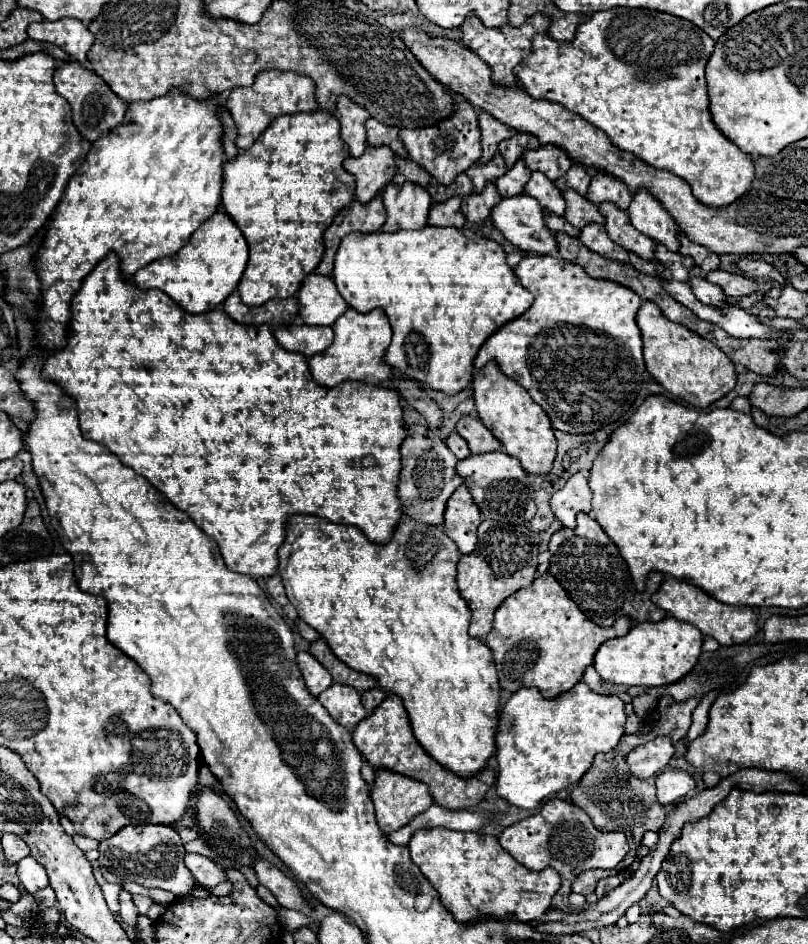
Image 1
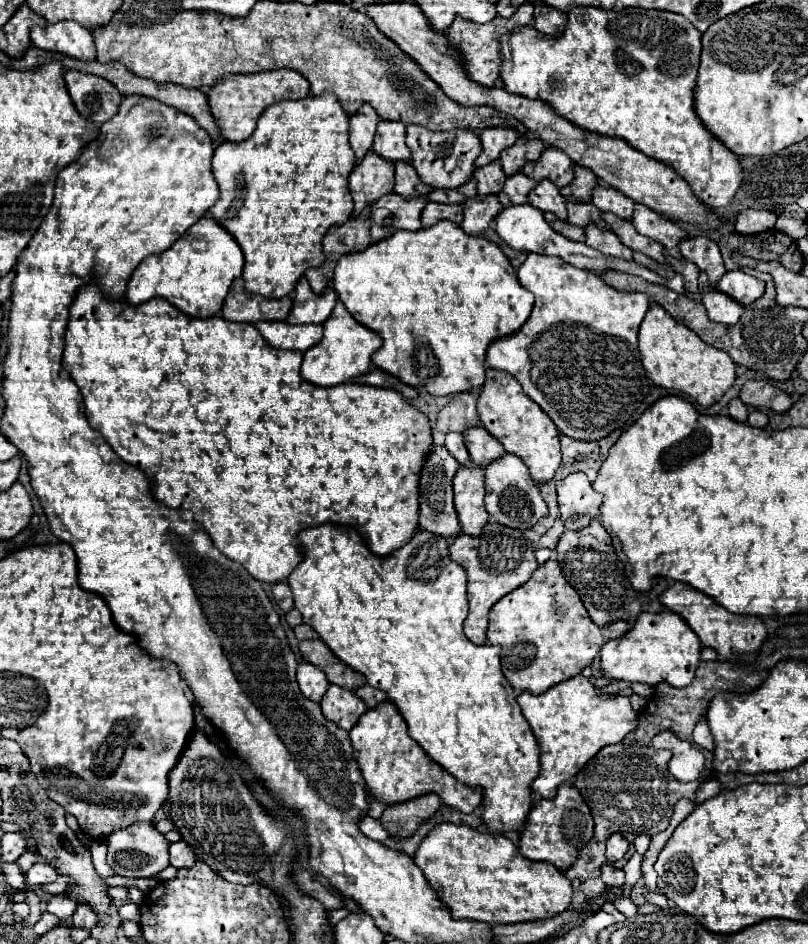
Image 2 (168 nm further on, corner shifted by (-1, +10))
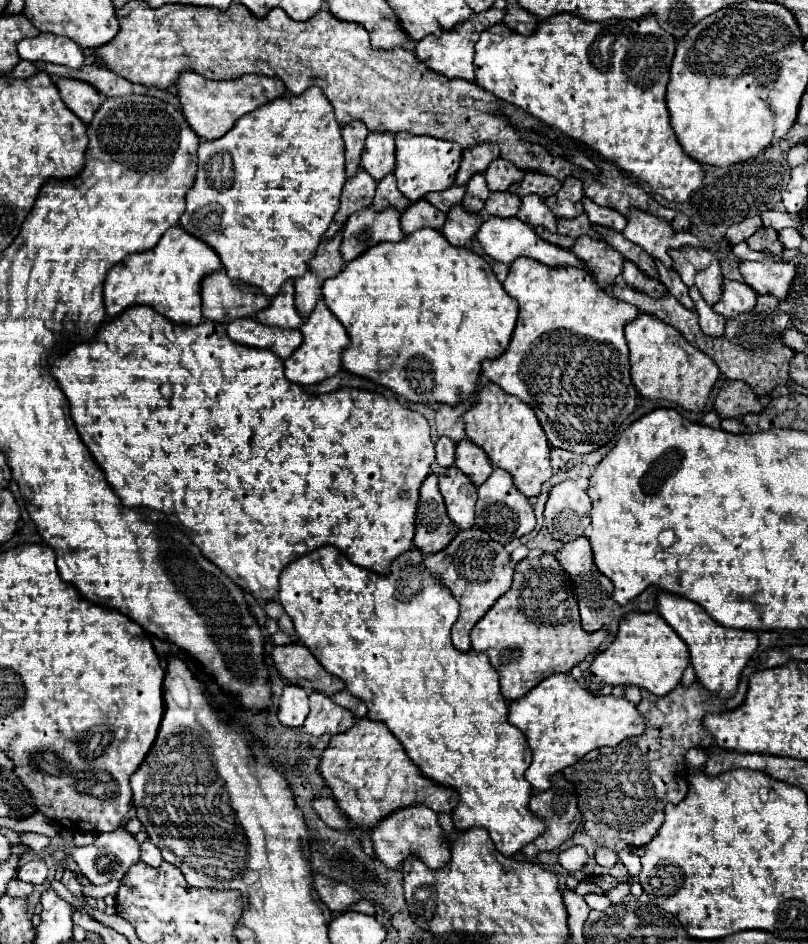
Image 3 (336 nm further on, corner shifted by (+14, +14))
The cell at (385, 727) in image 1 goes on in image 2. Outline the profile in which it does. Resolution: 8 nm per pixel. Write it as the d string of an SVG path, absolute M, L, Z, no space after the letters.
M386 700L384 704L378 704L356 722L356 726L350 730L350 742L354 748L354 756L360 764L360 772L366 780L368 792L380 798L384 804L396 804L426 792L436 792L446 806L470 814L482 802L480 786L472 788L458 782L442 766L438 766L420 748L420 744L416 744L416 740L410 738L402 714L390 700Z

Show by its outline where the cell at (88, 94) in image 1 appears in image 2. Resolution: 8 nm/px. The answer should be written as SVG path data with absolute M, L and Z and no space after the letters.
M66 70L64 80L76 110L86 120L104 124L118 112L124 96L108 80L92 74L82 74L78 70Z

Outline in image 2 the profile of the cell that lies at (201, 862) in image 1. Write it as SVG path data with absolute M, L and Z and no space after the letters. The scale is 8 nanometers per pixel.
M180 840L170 846L170 864L176 868L188 868L188 864L196 864L196 854L188 848L188 842Z

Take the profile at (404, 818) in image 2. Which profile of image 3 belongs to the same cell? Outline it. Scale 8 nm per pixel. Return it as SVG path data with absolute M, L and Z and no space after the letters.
M411 806L393 812L385 820L381 820L377 828L373 828L371 840L377 858L391 870L397 870L407 858L417 858L431 870L443 868L451 860L449 840L447 836L443 836L443 830L437 822L437 814L425 806Z

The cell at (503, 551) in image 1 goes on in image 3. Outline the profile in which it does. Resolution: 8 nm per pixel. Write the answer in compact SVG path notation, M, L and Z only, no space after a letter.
M471 528L471 530L461 530L445 550L427 556L425 568L429 568L429 572L433 572L433 576L445 588L449 588L453 598L461 604L461 614L457 622L453 624L451 638L457 650L469 652L471 650L471 640L469 640L471 628L485 616L485 612L511 586L511 578L513 578L511 556L505 552L505 548L499 542L493 542L489 534L485 534L479 528Z

